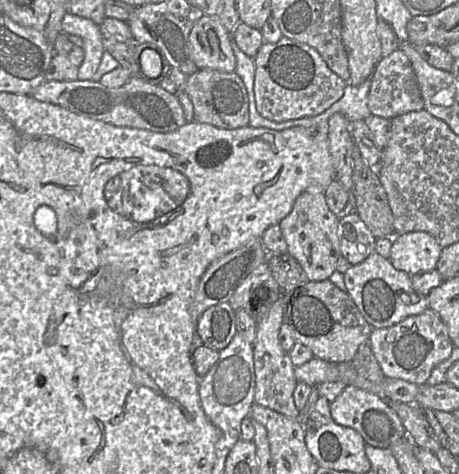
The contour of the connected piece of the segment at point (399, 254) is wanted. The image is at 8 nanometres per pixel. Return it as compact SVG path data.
M413 231L393 237L389 260L410 276L436 269L442 247L433 236Z

